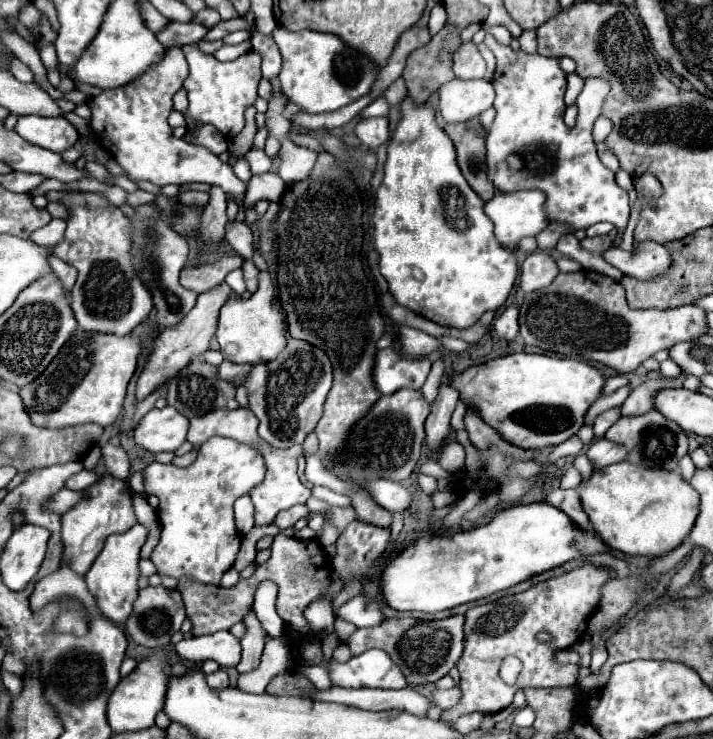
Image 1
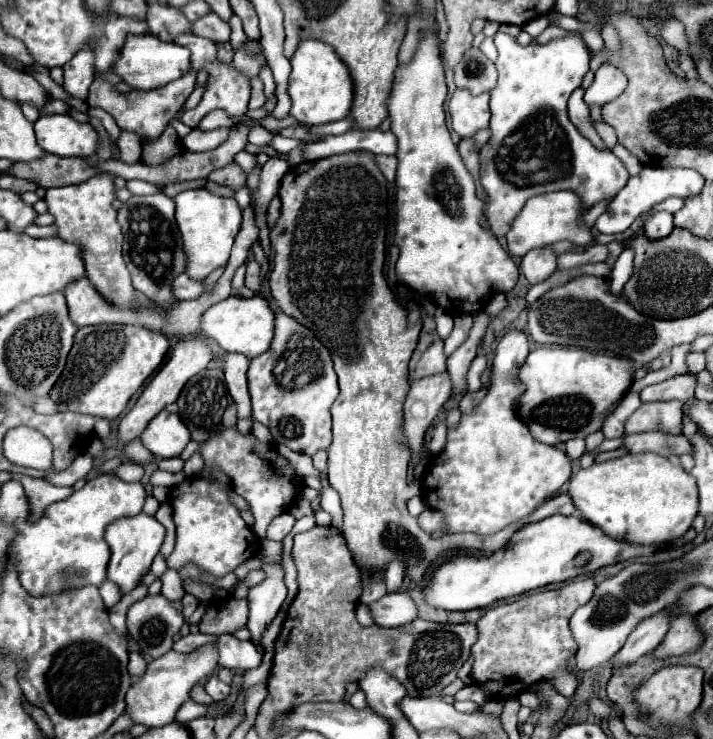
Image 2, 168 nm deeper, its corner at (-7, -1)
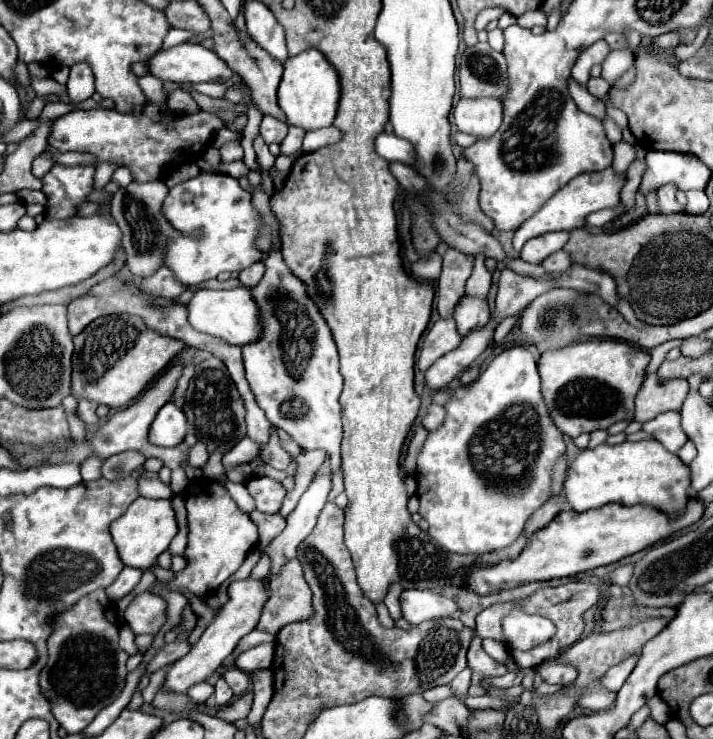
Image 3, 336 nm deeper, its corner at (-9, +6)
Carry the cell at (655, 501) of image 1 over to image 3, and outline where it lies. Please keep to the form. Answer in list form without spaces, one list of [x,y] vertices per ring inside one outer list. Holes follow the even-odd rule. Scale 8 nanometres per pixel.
[[[624,441],[618,445],[602,443],[596,449],[584,449],[568,465],[564,495],[574,511],[598,509],[606,503],[650,505],[666,513],[676,513],[690,499],[690,469],[678,455],[666,451],[658,441]]]

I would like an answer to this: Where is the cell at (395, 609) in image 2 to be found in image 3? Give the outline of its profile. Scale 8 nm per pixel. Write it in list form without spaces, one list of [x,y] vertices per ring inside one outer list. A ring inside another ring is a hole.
[[[418,589],[402,591],[400,605],[404,619],[412,625],[420,625],[422,621],[430,621],[434,617],[452,617],[458,611],[456,599],[444,597],[434,591],[418,591]]]

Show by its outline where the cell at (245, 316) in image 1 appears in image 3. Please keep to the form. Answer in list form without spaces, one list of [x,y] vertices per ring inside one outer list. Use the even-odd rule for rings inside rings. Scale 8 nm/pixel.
[[[234,287],[234,289],[198,289],[192,299],[186,305],[188,309],[188,321],[194,329],[220,337],[228,341],[230,345],[244,345],[260,335],[260,317],[258,307],[250,295],[250,289],[246,287]]]

